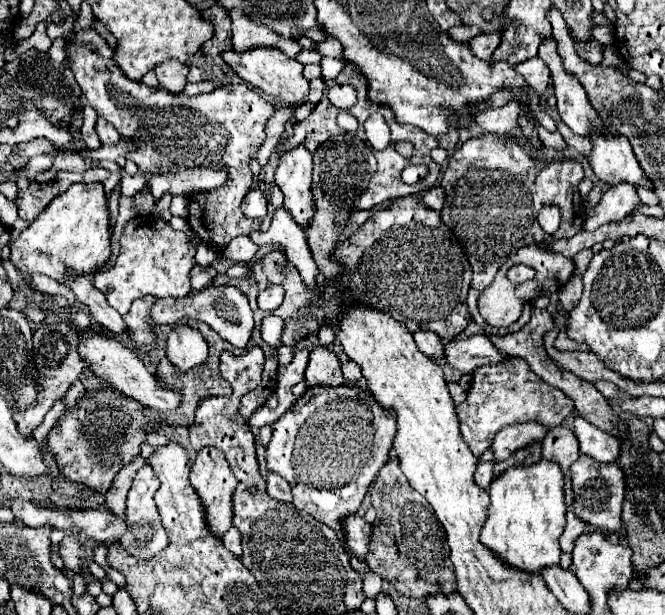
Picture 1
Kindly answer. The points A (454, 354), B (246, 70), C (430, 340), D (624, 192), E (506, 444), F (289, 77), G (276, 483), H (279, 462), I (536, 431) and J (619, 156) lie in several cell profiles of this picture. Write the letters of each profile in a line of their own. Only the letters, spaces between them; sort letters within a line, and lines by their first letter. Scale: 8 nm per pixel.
A
B F
C
D
E I
G
H
J

